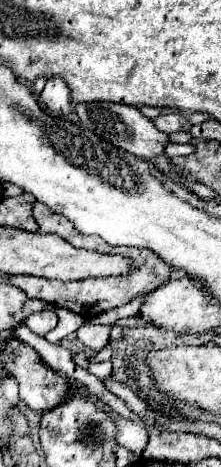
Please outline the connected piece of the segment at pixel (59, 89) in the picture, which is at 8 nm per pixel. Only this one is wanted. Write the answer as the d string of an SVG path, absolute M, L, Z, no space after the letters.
M54 75L52 79L46 81L44 91L40 93L42 103L58 113L58 115L70 115L72 113L72 99L70 99L70 89L66 85L66 81L62 79L62 75Z

